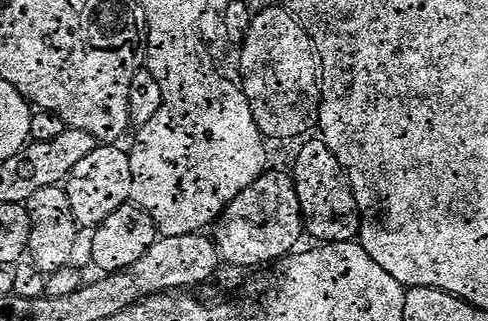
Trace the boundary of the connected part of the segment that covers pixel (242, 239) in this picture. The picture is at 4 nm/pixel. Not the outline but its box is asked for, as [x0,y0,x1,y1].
[212,170,304,269]

